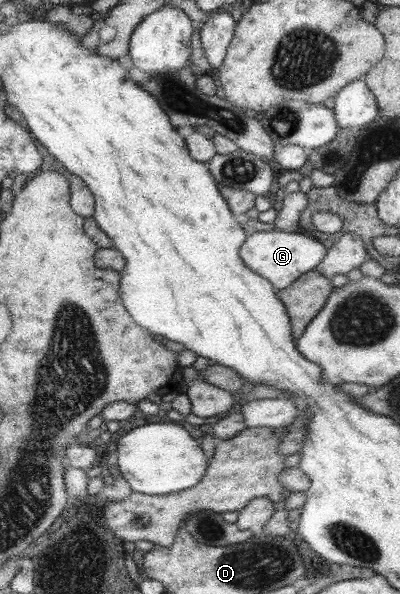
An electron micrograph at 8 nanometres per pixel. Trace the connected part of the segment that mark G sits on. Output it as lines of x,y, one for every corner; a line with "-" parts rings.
256,227
249,232
246,243
241,248
242,259
245,264
270,280
277,290
291,288
300,276
315,271
316,268
326,259
329,248
320,239
313,239
305,232
283,232
278,229
265,231

